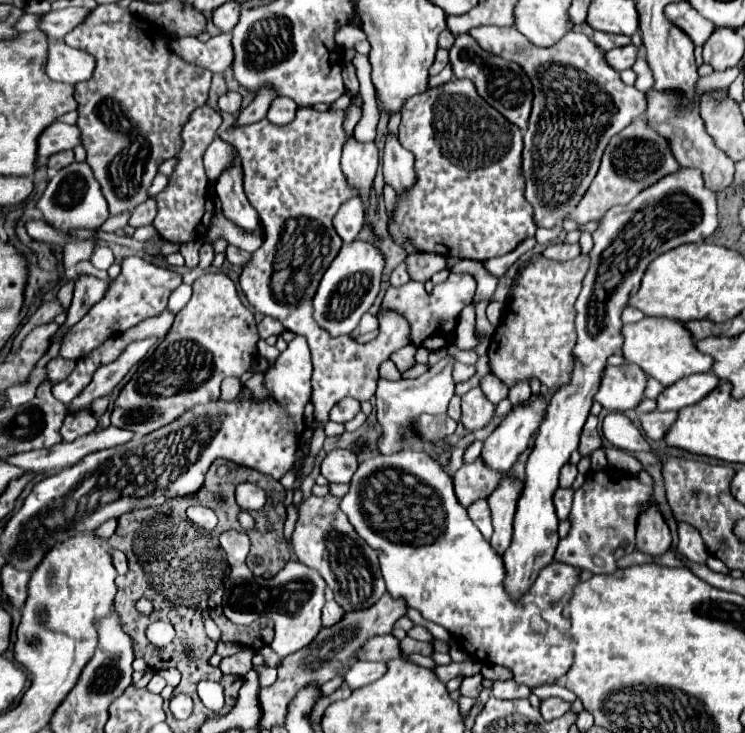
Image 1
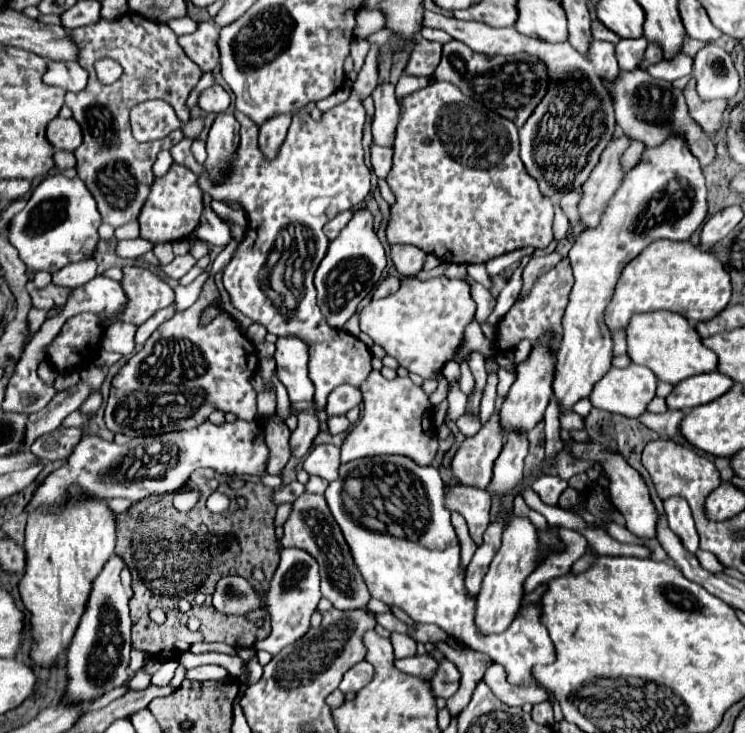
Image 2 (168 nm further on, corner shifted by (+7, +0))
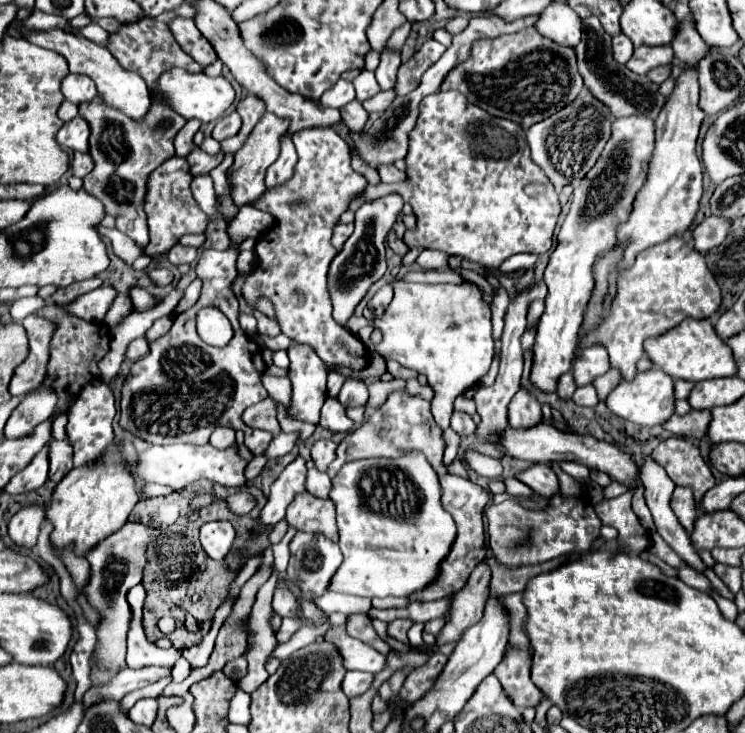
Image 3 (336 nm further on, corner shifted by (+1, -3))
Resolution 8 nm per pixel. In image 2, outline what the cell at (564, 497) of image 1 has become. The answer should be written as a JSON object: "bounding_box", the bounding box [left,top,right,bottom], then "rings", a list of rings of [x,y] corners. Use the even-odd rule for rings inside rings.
{"bounding_box":[531,474,567,506],"rings":[[[543,474],[541,478],[537,478],[531,488],[541,496],[541,500],[545,504],[551,504],[551,506],[557,506],[557,500],[561,496],[561,492],[567,488],[567,482],[561,480],[559,476],[547,476]]]}

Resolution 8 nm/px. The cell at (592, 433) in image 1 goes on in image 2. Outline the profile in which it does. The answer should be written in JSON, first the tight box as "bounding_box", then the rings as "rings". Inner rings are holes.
{"bounding_box":[559,410,585,430],"rings":[[[573,410],[561,414],[559,422],[561,422],[561,428],[563,428],[563,430],[583,430],[583,426],[585,426],[585,424],[583,424],[583,418],[581,418],[579,414],[575,414]]]}

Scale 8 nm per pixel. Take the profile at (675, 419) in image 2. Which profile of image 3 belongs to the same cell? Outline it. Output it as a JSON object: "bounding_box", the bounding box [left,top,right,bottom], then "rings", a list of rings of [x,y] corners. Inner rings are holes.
{"bounding_box":[663,411,711,439],"rings":[[[689,411],[687,415],[671,415],[663,423],[663,429],[679,437],[705,439],[709,419],[711,419],[711,411]]]}

